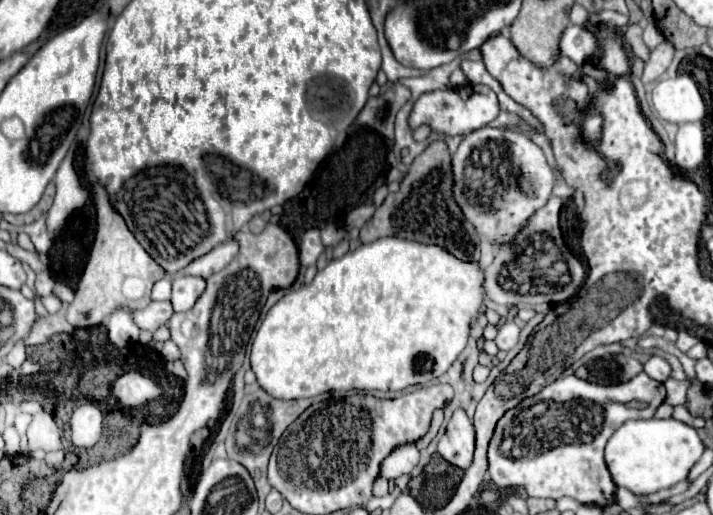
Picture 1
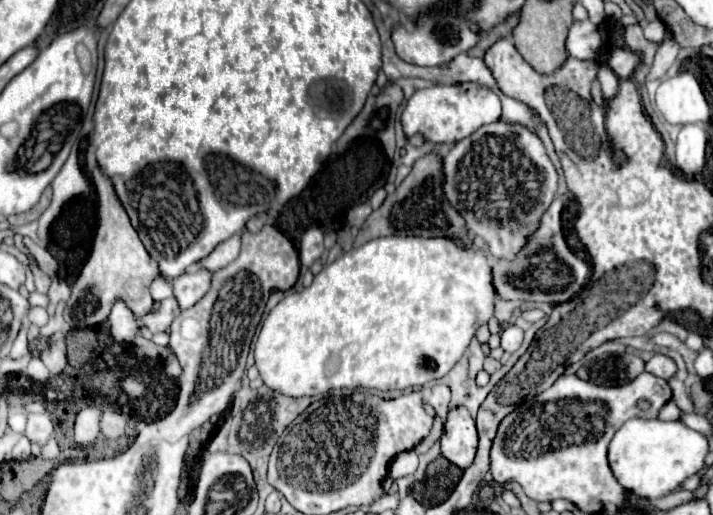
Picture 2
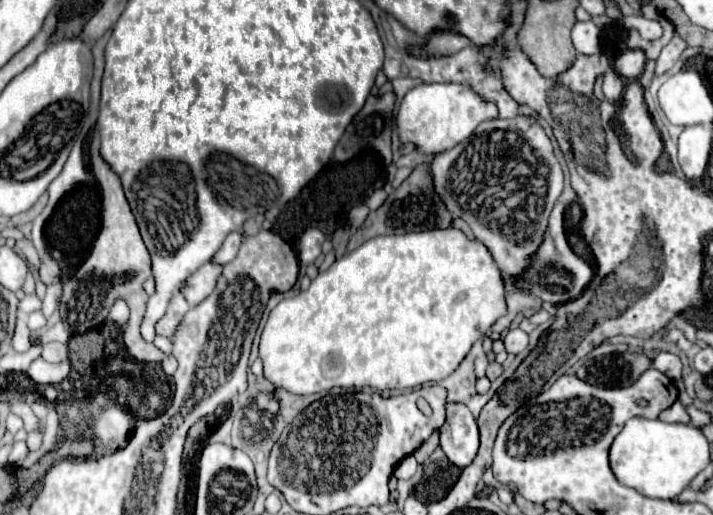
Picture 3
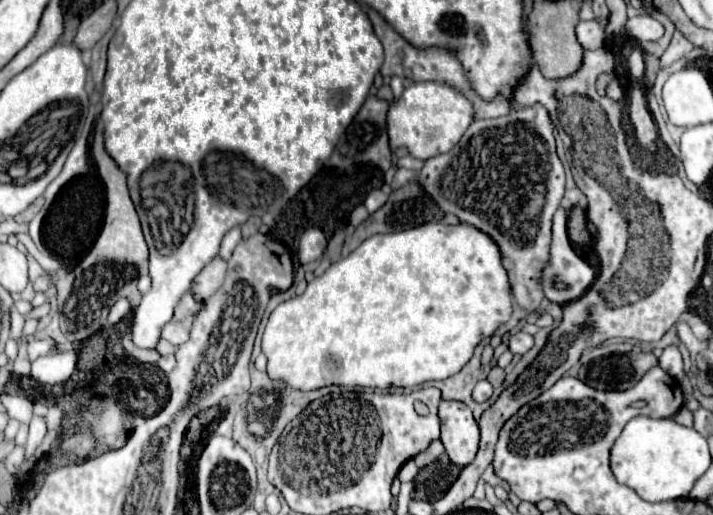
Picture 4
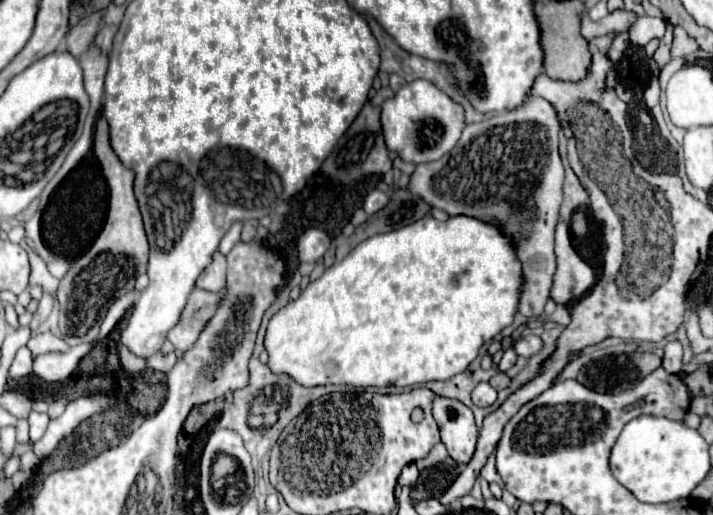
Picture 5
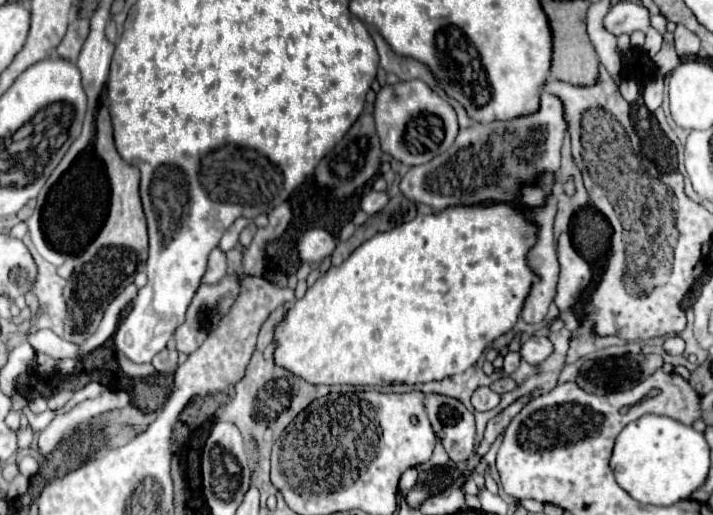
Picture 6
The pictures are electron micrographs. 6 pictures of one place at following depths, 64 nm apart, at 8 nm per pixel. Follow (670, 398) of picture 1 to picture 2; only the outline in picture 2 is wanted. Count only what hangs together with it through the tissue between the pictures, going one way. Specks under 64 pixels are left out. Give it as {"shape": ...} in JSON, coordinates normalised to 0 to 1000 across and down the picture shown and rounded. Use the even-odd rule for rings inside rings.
{"shape":[[[940,734],[937,738],[937,750],[942,753],[942,781],[948,781],[948,788],[957,796],[957,800],[971,800],[971,777],[965,773],[962,765],[962,753],[959,753],[959,742],[948,738],[948,734]]]}

